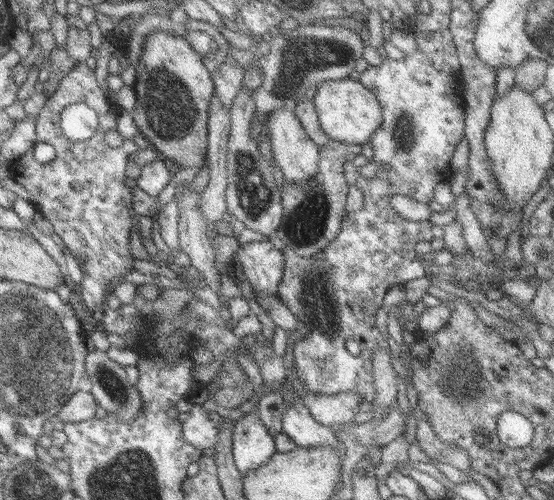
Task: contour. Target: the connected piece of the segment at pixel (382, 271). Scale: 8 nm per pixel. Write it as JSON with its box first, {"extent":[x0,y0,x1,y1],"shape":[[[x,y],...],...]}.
{"extent":[276,31,463,402],"shape":[[[445,31],[414,33],[415,47],[418,51],[405,54],[401,59],[384,58],[377,67],[367,66],[359,74],[357,81],[373,93],[381,109],[381,126],[373,131],[369,143],[373,150],[370,161],[379,165],[385,163],[387,169],[380,167],[370,179],[359,178],[352,181],[363,195],[361,209],[344,211],[341,227],[335,237],[315,255],[299,257],[285,247],[281,279],[277,284],[276,297],[303,324],[306,333],[300,341],[293,343],[292,364],[297,381],[307,393],[329,395],[337,392],[357,392],[363,402],[371,402],[375,397],[372,380],[371,352],[375,348],[389,351],[387,341],[373,325],[374,315],[385,292],[392,286],[405,284],[408,280],[424,277],[423,266],[417,261],[413,247],[419,241],[432,240],[429,231],[421,231],[419,222],[401,219],[388,203],[391,195],[404,195],[419,203],[427,203],[433,198],[433,187],[451,174],[448,161],[455,147],[462,141],[463,121],[462,84],[457,77],[458,62],[452,38]]]}

